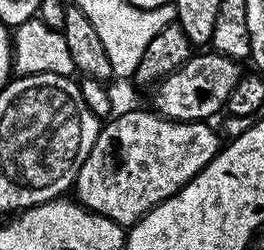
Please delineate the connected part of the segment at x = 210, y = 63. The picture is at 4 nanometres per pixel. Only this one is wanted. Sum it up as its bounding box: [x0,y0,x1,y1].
[151,51,241,121]

